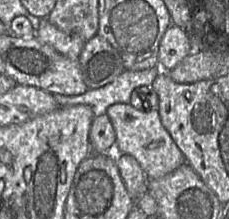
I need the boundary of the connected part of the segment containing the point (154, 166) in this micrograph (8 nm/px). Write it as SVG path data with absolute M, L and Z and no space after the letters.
M115 103L107 108L106 114L116 133L117 150L133 156L147 179L161 178L186 162L184 155L162 125L157 109L143 112L129 103Z

